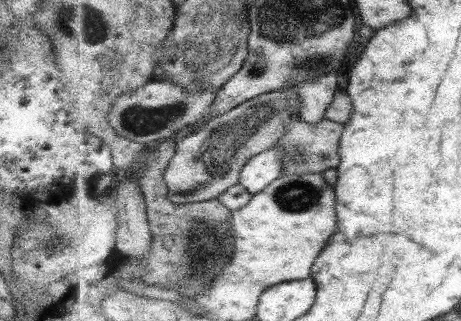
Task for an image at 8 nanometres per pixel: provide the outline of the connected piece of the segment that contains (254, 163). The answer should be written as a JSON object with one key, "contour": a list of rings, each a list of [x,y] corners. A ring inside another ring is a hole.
{"contour":[[[279,148],[256,155],[244,169],[240,184],[252,194],[267,190],[272,183],[284,177],[284,153]]]}

